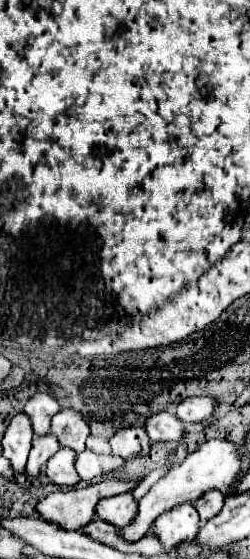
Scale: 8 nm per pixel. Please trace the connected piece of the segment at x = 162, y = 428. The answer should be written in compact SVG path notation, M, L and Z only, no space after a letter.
M159 412L145 422L145 432L151 442L165 442L165 440L181 440L183 424L169 412Z

